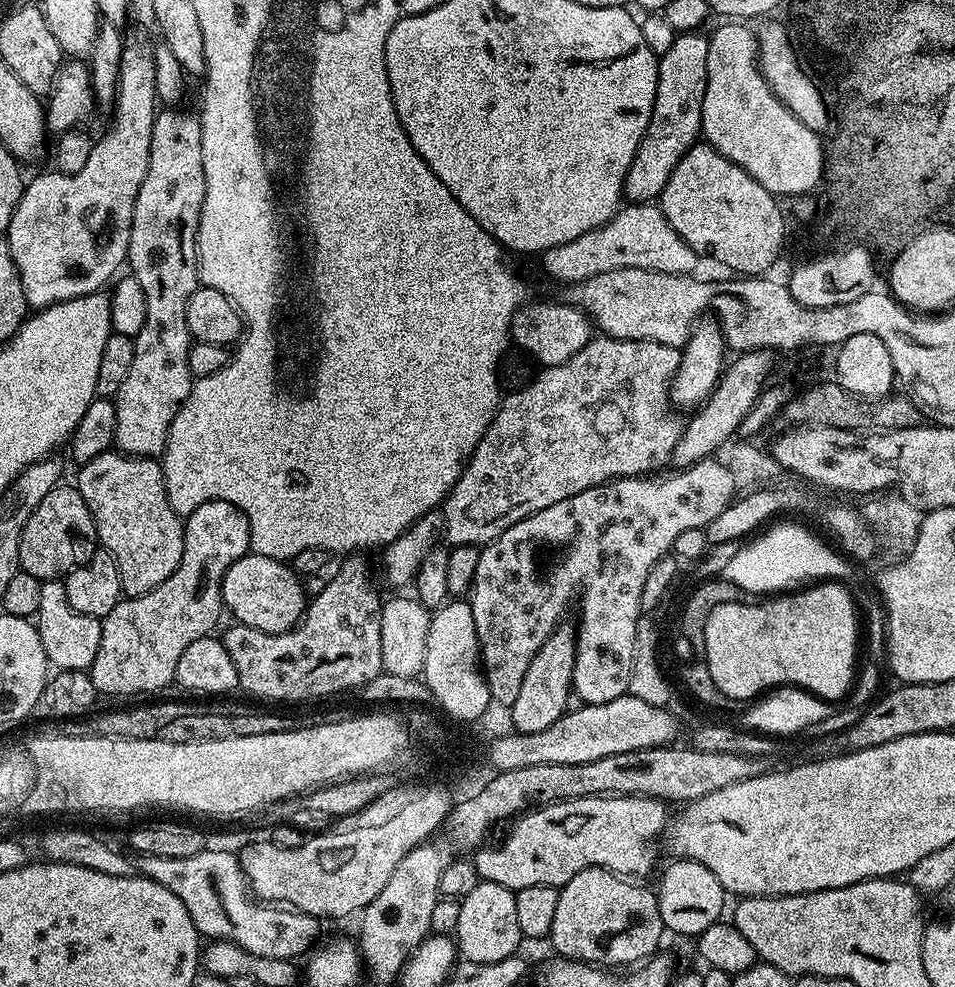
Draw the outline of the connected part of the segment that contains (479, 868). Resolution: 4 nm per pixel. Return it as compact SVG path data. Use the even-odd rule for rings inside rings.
M587 796L586 798L574 798L573 800L559 800L557 804L546 804L542 808L521 815L519 819L511 825L511 827L513 826L512 833L501 842L500 848L488 848L489 846L481 847L474 856L476 872L480 880L498 882L502 886L513 890L525 888L526 886L550 886L551 888L559 890L563 888L566 882L570 882L570 878L574 878L574 874L578 874L587 868L605 868L625 878L644 878L640 876L646 875L647 872L651 870L652 863L656 860L656 844L658 848L658 841L661 839L662 833L670 820L670 812L667 812L664 808L667 808L665 801L651 800L645 796Z

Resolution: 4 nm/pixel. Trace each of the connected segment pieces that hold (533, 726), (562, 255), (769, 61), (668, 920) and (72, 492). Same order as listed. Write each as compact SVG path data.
M557 627L542 642L536 657L526 670L526 678L522 678L522 690L518 690L518 698L510 706L512 724L517 733L541 732L546 726L554 726L558 718L569 711L568 696L573 695L572 675L576 661L576 632L573 629Z
M652 202L625 203L616 216L610 218L610 222L582 234L582 238L574 238L574 242L554 246L543 253L542 260L545 270L554 279L565 280L568 286L623 268L687 276L697 271L698 263L694 249L680 237L674 226L670 226L660 207Z
M776 22L766 24L761 28L760 32L758 30L756 40L758 43L760 72L771 95L778 97L781 104L786 105L808 129L814 129L817 132L825 131L829 122L827 101L825 97L816 92L817 86L813 82L811 75L806 70L804 72L800 66L787 30Z
M676 858L671 862L673 864L665 870L660 880L660 888L655 889L662 922L669 933L677 932L680 936L698 938L723 917L720 915L724 912L725 890L718 878L706 870L706 866L687 858Z
M57 486L38 502L38 510L30 514L26 526L22 530L20 539L20 571L26 574L34 574L34 578L40 581L60 580L68 575L72 569L77 568L79 564L90 562L90 558L98 551L98 541L96 539L96 527L94 518L82 498L82 494L75 486Z

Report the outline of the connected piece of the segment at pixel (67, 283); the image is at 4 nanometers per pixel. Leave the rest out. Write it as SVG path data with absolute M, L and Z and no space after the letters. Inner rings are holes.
M129 43L121 56L121 70L117 76L112 129L101 140L97 139L93 143L90 159L86 166L82 166L82 170L78 170L78 174L67 176L49 170L34 177L32 181L29 179L10 218L6 239L29 309L48 308L51 304L72 300L75 296L101 291L105 287L103 284L107 285L121 271L120 264L122 268L128 259L134 198L138 194L138 186L142 186L142 178L146 178L146 166L150 162L150 134L157 111L155 62L152 53L147 47L144 49L140 44Z

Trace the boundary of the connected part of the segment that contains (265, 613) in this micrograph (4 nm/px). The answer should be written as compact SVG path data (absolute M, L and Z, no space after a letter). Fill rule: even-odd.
M249 554L238 558L226 570L220 587L224 608L232 611L232 620L270 634L285 632L300 623L306 607L301 577L283 560Z

